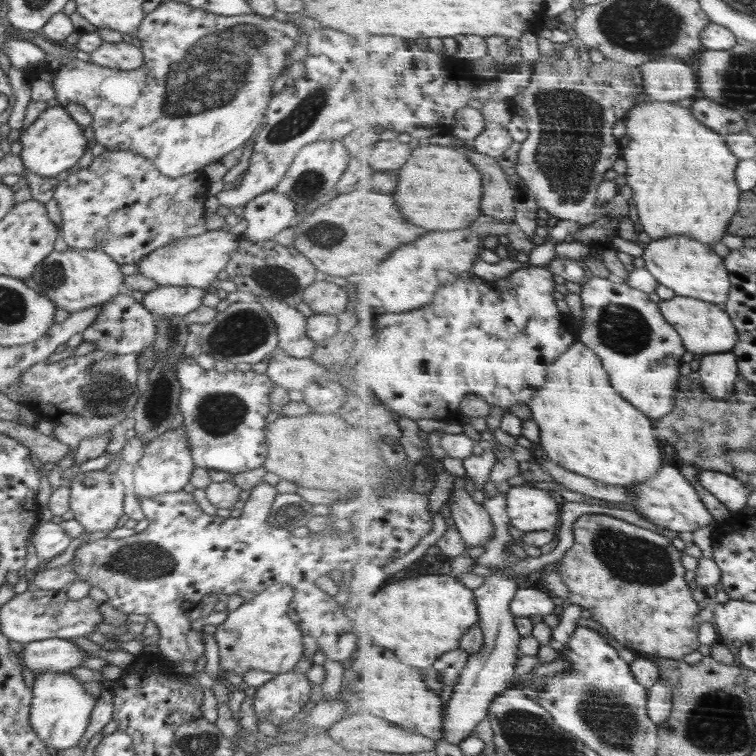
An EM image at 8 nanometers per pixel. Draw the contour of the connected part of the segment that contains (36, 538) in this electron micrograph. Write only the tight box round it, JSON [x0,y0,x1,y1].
[31,521,71,565]

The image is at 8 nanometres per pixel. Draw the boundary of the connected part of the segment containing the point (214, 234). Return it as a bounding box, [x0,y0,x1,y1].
[138,228,242,290]

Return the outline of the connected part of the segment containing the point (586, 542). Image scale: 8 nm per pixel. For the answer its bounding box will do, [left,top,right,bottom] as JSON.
[556,512,701,659]

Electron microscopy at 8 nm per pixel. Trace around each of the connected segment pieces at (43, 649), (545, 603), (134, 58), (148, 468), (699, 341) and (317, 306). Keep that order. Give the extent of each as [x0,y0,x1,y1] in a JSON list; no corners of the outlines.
[[20,638,90,675],[511,584,561,617],[90,41,144,70],[133,423,194,497],[660,295,740,354],[303,276,348,315]]

